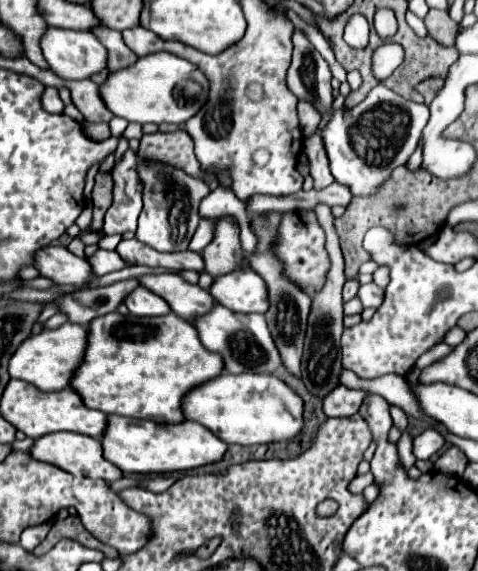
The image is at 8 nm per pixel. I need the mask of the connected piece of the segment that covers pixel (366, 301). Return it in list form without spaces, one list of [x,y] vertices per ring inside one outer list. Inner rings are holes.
[[[374,282],[362,284],[358,288],[358,298],[360,298],[360,302],[362,302],[364,308],[370,308],[370,306],[378,308],[382,304],[382,300],[384,300],[384,290],[378,288]]]

